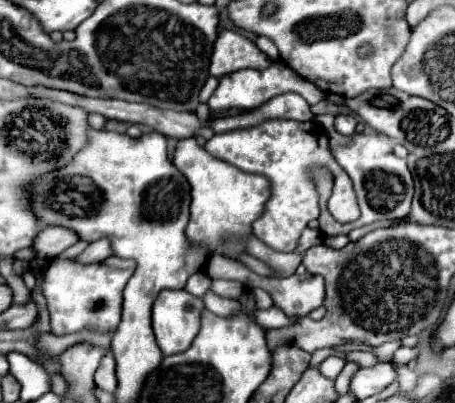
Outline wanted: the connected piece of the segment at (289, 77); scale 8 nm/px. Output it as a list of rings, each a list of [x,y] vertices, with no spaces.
[[[274,61],[270,65],[270,69],[264,71],[256,71],[256,69],[242,69],[236,73],[230,73],[226,77],[220,77],[220,85],[214,91],[214,95],[208,99],[208,105],[212,111],[230,111],[230,109],[256,109],[262,103],[270,101],[276,95],[294,91],[298,95],[302,95],[308,103],[318,103],[326,97],[326,93],[322,89],[318,89],[316,85],[312,85],[310,81],[298,77],[298,73],[294,73],[290,67],[286,67],[282,61]]]

